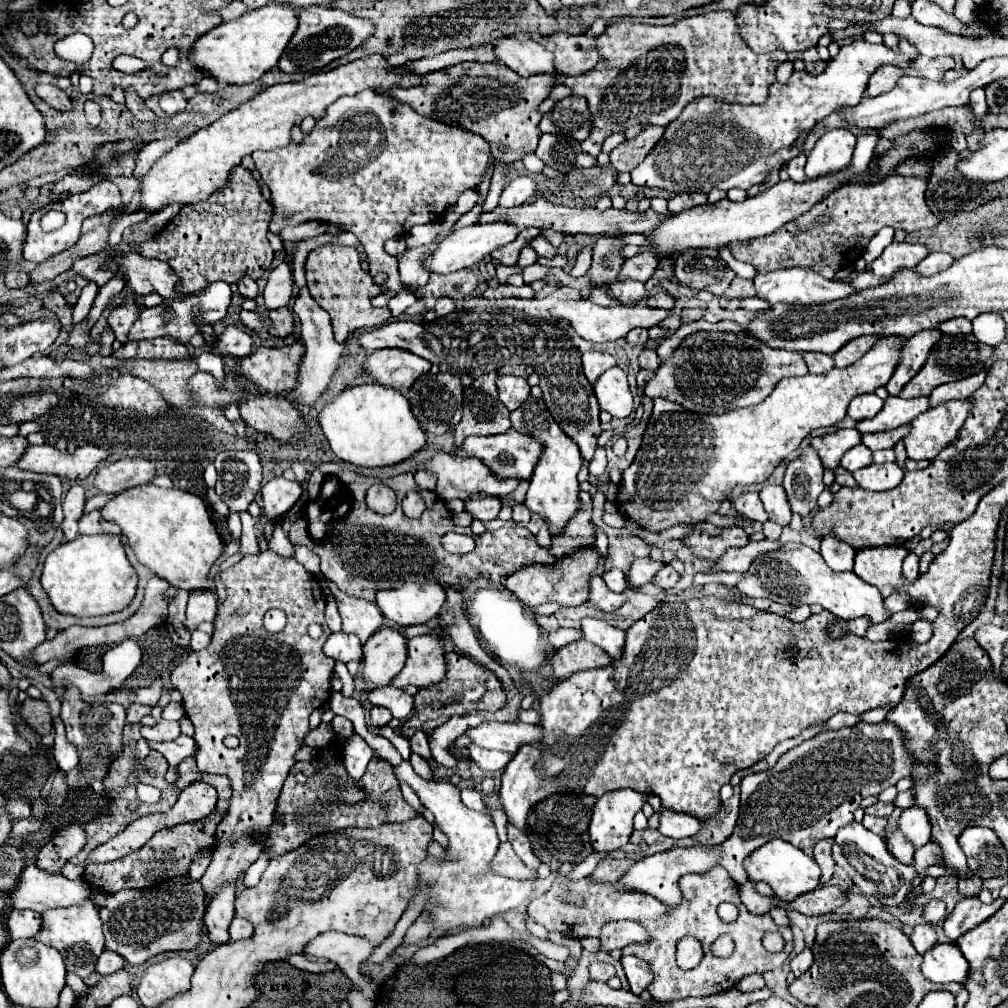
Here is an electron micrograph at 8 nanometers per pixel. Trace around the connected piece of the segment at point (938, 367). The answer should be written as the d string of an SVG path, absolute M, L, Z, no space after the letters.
M973 334L967 336L941 336L941 340L933 346L925 366L919 370L919 374L901 390L903 398L919 398L919 396L929 396L933 388L959 380L959 378L967 378L971 374L977 374L979 370L985 370L991 362L995 348L981 344Z

